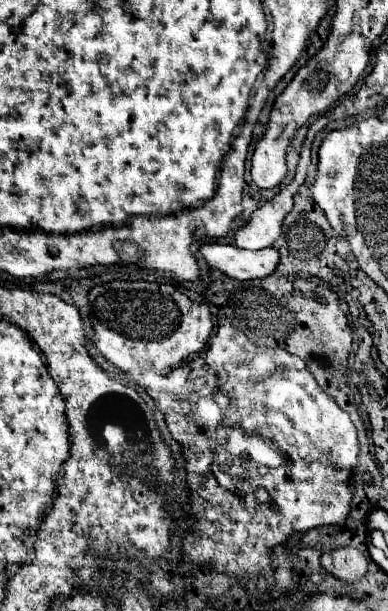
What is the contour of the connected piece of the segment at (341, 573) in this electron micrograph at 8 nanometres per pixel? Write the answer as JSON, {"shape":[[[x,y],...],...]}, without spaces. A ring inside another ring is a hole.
{"shape":[[[353,546],[325,552],[321,556],[321,564],[329,574],[337,576],[339,580],[347,580],[347,582],[359,580],[367,572],[365,556]]]}

